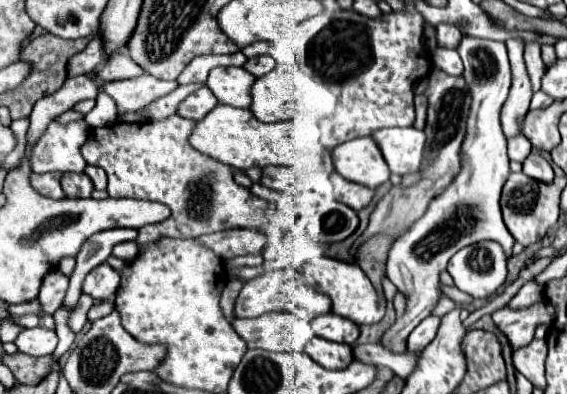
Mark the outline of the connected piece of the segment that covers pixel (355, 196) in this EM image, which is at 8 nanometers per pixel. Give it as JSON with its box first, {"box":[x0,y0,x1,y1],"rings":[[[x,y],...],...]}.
{"box":[332,173,374,211],"rings":[[[338,173],[332,175],[332,181],[334,181],[334,189],[338,193],[338,199],[346,205],[350,205],[354,211],[360,211],[364,209],[372,199],[374,199],[374,191],[370,187],[362,187],[362,185],[356,185],[344,177],[340,177]]]}

